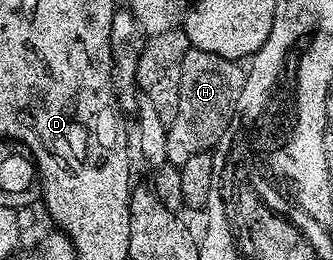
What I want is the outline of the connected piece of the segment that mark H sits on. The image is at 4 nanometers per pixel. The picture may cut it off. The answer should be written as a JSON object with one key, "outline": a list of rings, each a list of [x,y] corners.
{"outline":[[[190,47],[186,51],[186,55],[182,59],[182,83],[180,84],[180,90],[178,91],[178,115],[174,115],[174,123],[170,123],[166,126],[166,132],[164,134],[166,137],[166,155],[168,156],[168,161],[171,162],[173,166],[179,167],[179,165],[186,163],[186,159],[190,159],[193,155],[215,150],[216,144],[222,139],[222,135],[228,130],[229,125],[232,123],[232,118],[236,115],[236,104],[242,95],[242,87],[244,86],[244,79],[246,76],[245,70],[240,70],[240,67],[241,66],[235,61],[231,61],[225,57],[219,57],[213,53],[207,53],[201,49],[193,49]]]}

